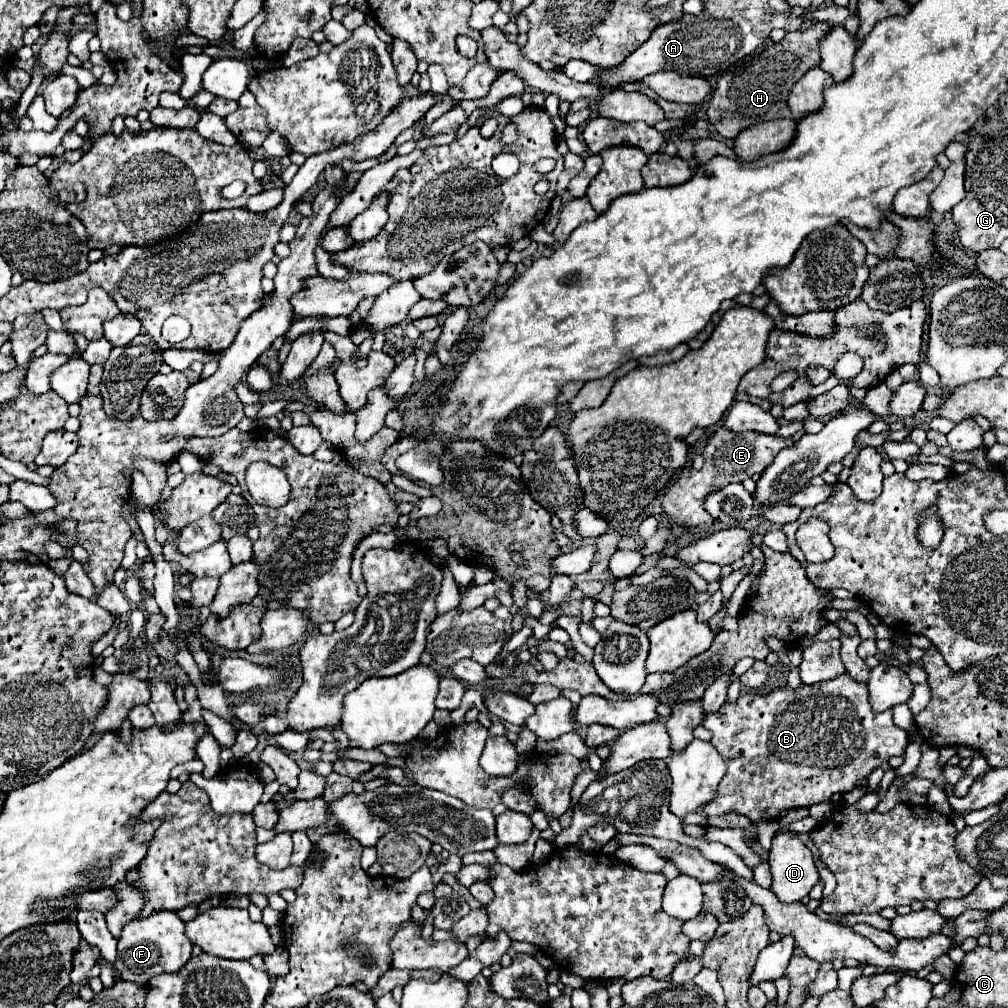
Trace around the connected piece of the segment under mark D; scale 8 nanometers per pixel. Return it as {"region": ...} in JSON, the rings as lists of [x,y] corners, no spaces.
{"region":[[[785,826],[785,832],[777,832],[777,834],[775,834],[767,862],[769,862],[771,874],[773,874],[771,890],[773,890],[775,896],[777,896],[781,902],[785,902],[785,904],[801,902],[801,900],[811,892],[811,888],[819,882],[819,872],[817,872],[817,868],[815,868],[811,850],[799,840],[797,834],[789,832],[787,826]]]}

